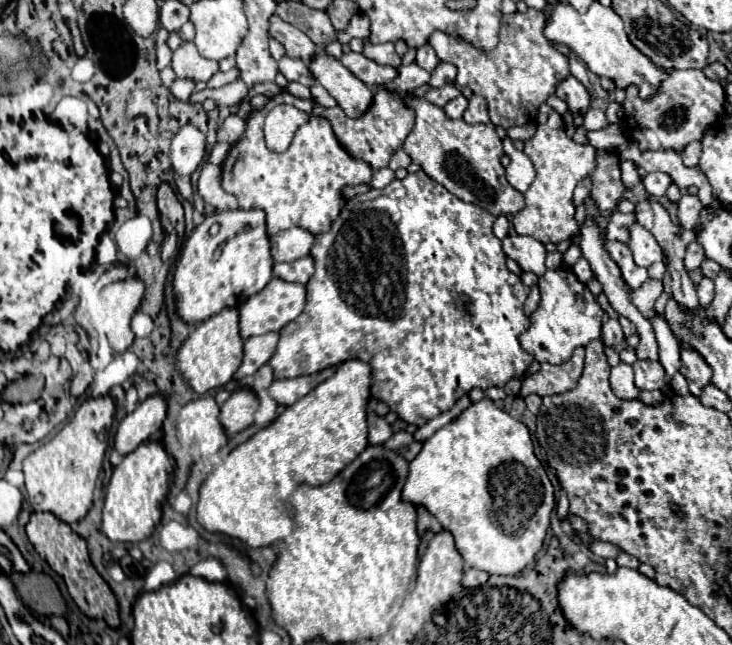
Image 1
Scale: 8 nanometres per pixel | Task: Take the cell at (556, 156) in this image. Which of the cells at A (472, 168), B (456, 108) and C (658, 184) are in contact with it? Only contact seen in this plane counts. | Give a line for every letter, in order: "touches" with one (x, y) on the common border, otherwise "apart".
A: touches (523, 208)
B: apart
C: apart

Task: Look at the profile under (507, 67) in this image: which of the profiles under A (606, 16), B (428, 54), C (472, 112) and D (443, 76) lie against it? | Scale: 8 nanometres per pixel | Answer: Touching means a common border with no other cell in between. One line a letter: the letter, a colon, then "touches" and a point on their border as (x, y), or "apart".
A: touches (544, 34)
B: touches (434, 50)
C: touches (487, 105)
D: touches (453, 65)

